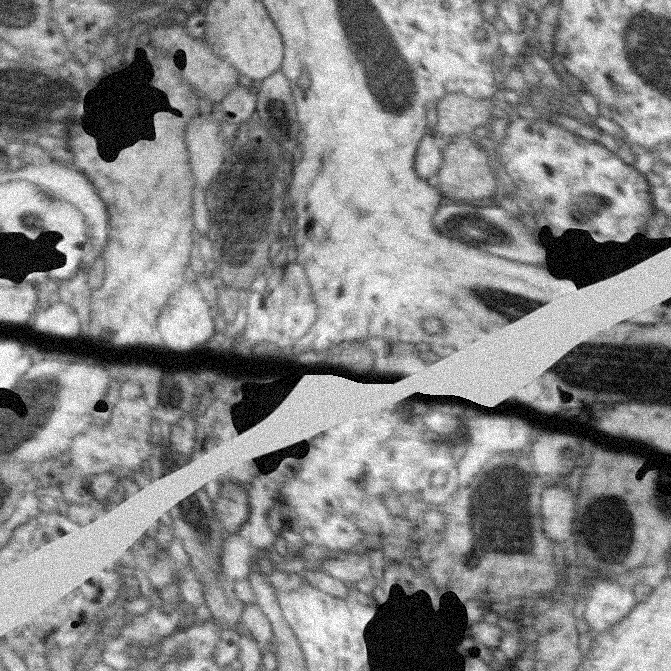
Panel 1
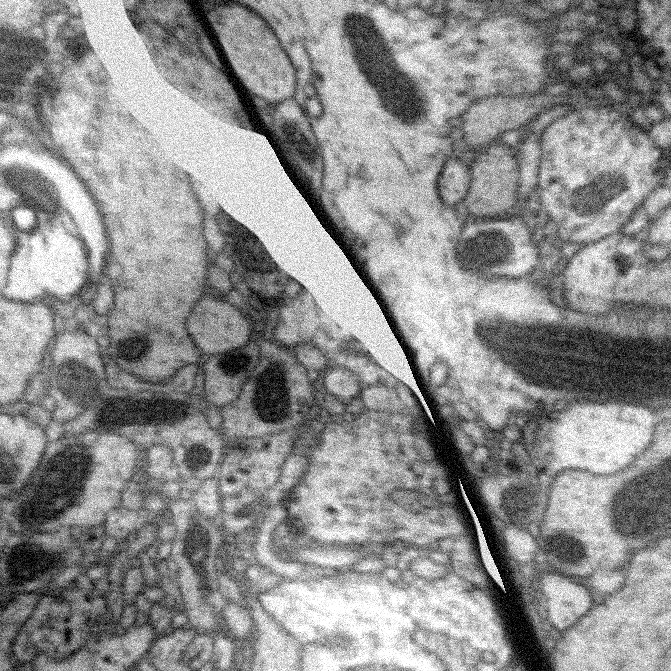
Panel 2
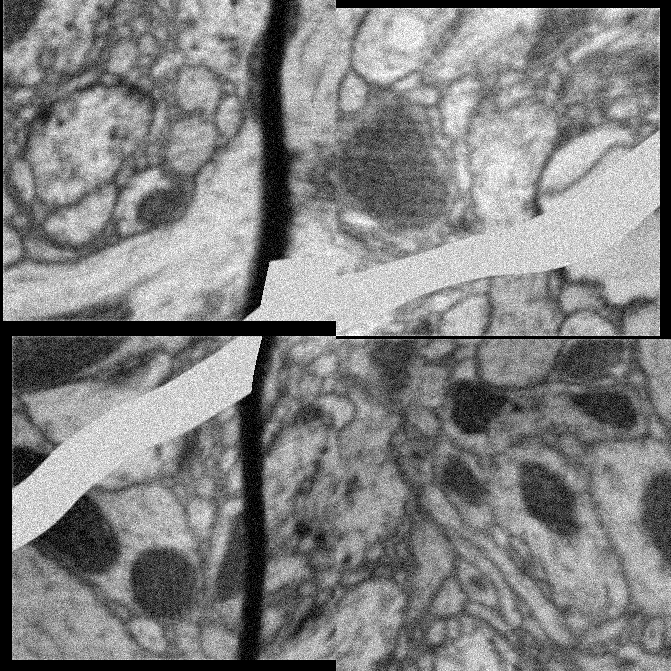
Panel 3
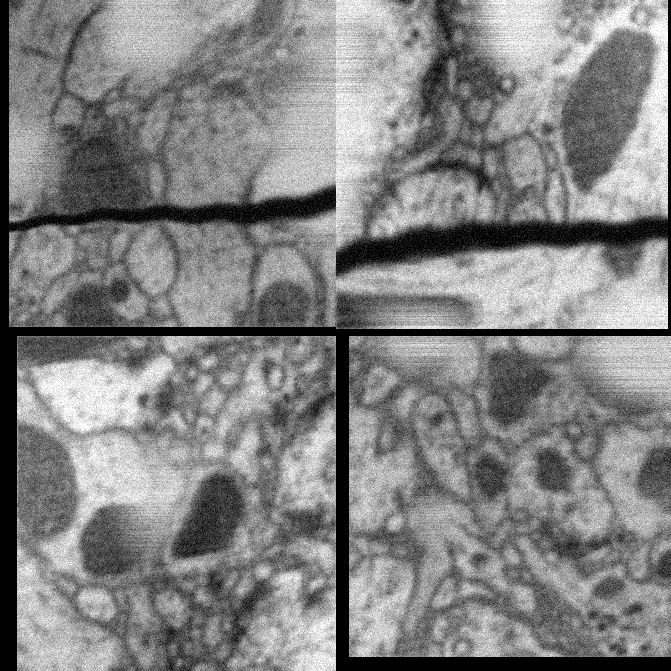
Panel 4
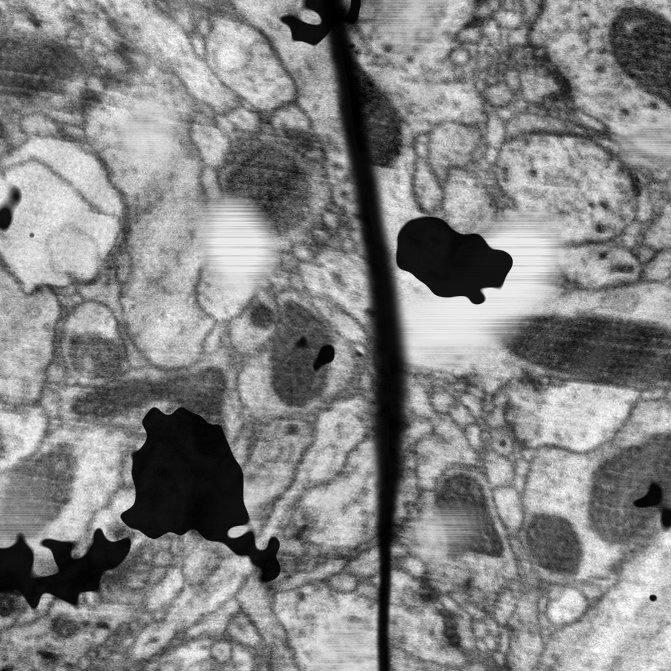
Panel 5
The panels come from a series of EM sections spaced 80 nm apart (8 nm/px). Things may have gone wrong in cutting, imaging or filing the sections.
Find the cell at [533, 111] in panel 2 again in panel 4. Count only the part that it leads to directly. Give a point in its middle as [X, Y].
[525, 162]

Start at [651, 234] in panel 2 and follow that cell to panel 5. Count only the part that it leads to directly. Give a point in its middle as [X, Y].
[666, 232]

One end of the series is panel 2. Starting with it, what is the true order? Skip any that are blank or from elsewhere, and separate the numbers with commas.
2, 1, 5, 4, 3

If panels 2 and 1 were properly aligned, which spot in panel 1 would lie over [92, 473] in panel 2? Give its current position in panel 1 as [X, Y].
[72, 396]

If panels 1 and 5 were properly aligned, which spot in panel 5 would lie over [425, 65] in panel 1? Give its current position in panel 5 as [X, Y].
[403, 97]

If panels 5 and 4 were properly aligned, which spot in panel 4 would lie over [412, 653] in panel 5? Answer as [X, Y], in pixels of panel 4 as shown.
[263, 658]

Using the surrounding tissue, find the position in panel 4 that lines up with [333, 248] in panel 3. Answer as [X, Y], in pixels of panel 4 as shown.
[45, 266]

